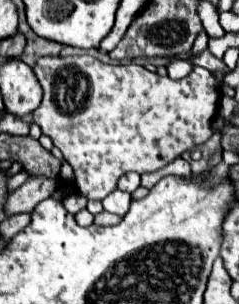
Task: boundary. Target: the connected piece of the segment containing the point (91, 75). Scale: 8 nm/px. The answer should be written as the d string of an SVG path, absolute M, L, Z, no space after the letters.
M81 55L41 57L33 71L43 87L43 101L33 111L33 121L41 127L45 135L53 139L55 147L73 167L77 193L81 193L87 199L99 201L117 189L121 175L129 171L157 171L173 159L177 159L181 153L205 143L211 137L209 123L217 117L217 107L221 99L219 79L203 67L193 67L193 71L187 77L173 81L169 77L151 73L149 69L135 63L111 65L101 63L91 55Z

